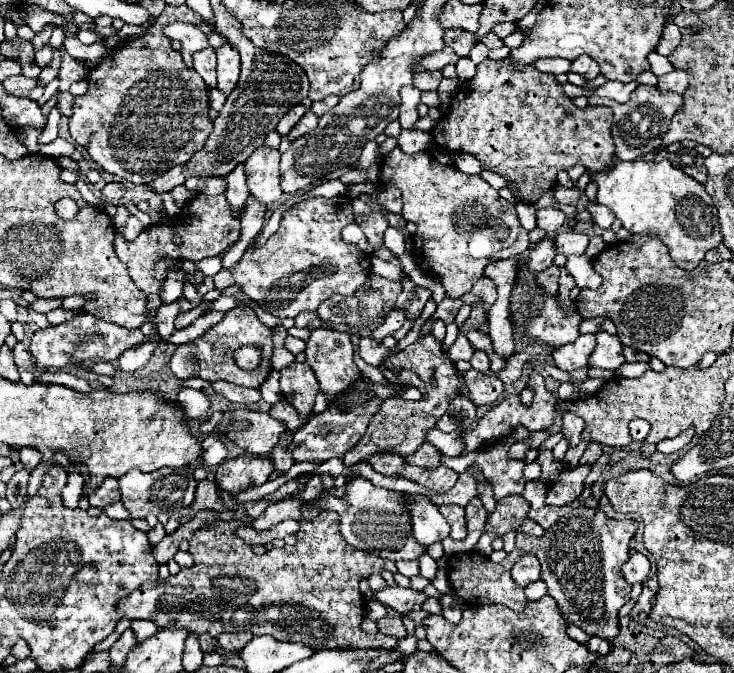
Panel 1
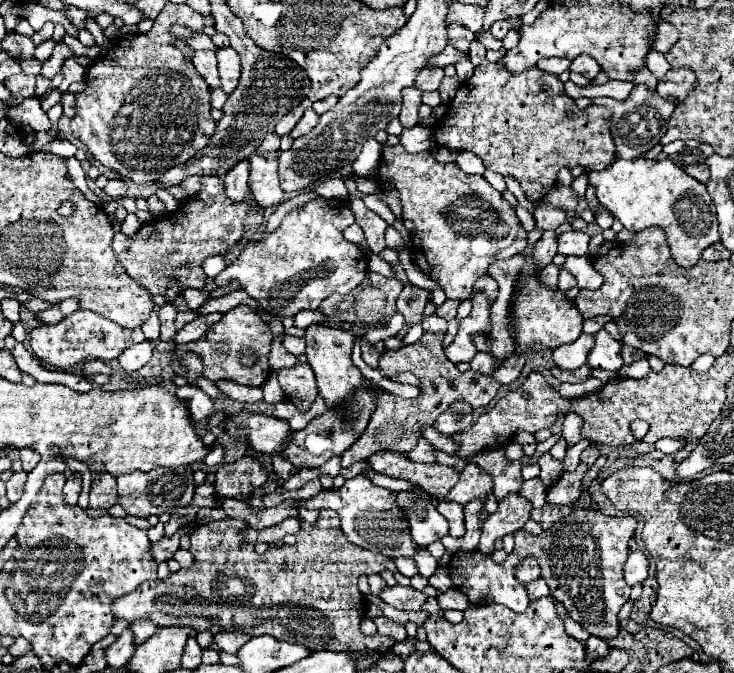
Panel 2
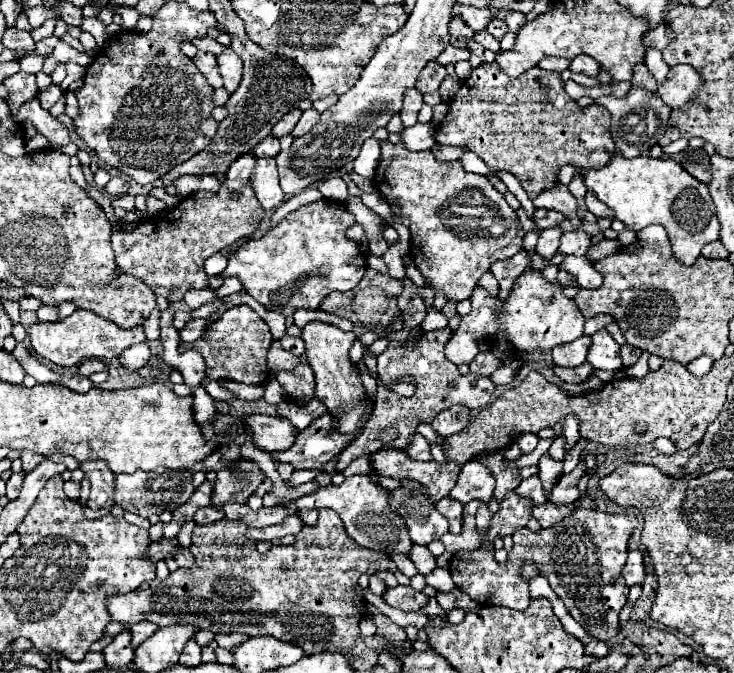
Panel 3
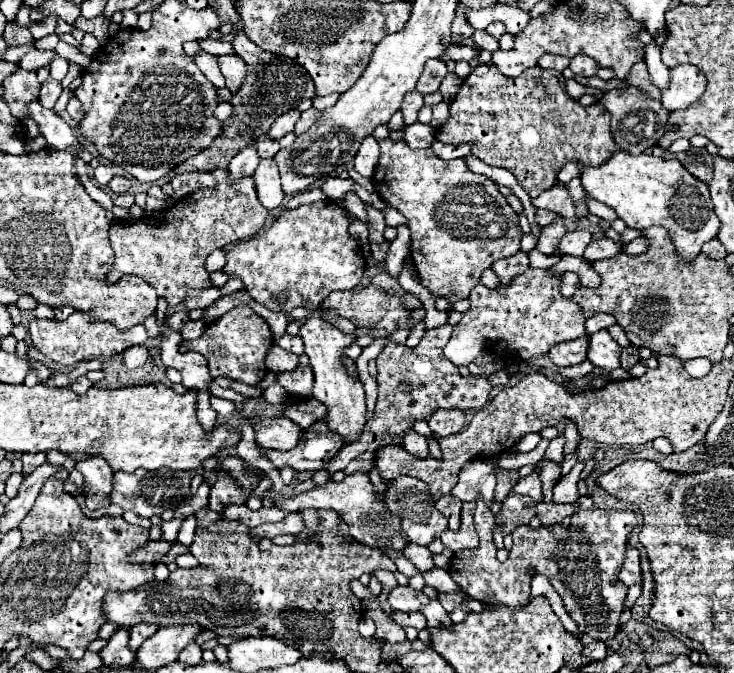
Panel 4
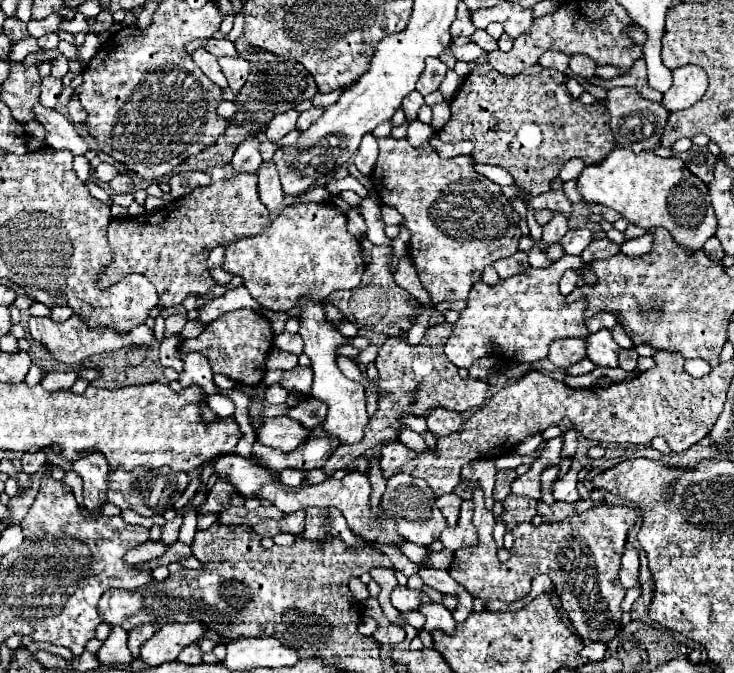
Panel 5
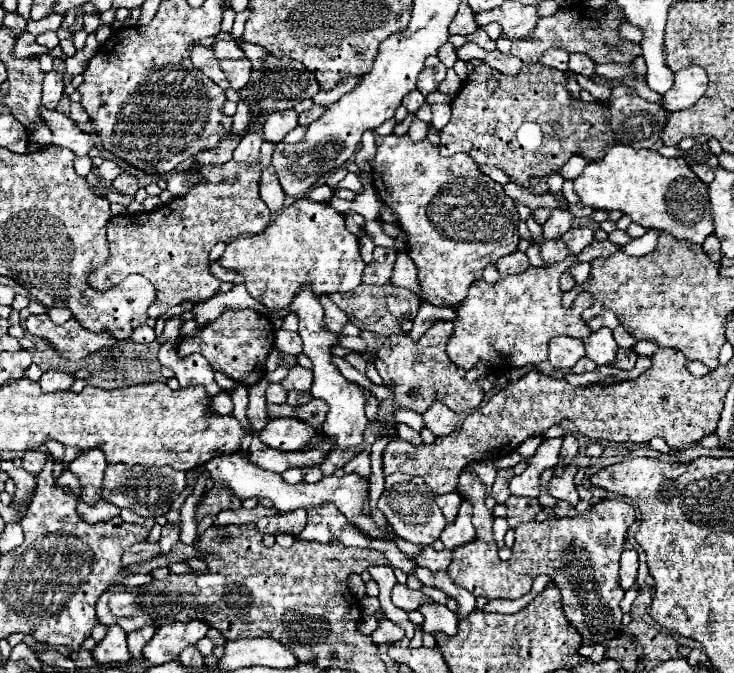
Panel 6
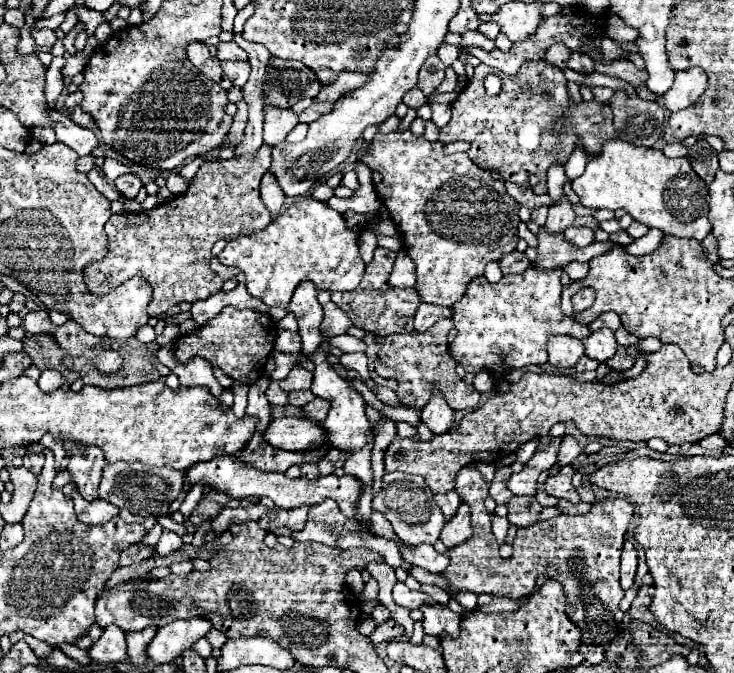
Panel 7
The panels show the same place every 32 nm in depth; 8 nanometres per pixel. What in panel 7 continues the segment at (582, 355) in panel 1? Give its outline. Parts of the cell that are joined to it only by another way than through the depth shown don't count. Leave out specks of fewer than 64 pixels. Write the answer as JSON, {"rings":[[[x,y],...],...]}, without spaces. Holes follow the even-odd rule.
{"rings":[[[556,336],[548,340],[548,362],[560,368],[572,368],[584,354],[584,344],[572,336]]]}

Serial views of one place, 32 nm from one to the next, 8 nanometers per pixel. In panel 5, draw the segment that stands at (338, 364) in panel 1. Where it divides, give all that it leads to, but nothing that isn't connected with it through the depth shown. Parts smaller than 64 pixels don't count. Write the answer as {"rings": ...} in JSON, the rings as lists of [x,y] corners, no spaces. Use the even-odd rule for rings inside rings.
{"rings":[[[302,298],[300,304],[302,318],[300,318],[300,336],[304,340],[304,354],[312,360],[314,370],[314,384],[312,384],[312,396],[328,404],[328,416],[324,420],[324,428],[328,434],[334,434],[342,444],[356,444],[362,440],[364,426],[368,424],[366,414],[366,398],[364,398],[364,386],[360,382],[348,380],[342,370],[336,364],[338,348],[348,342],[346,336],[342,336],[338,330],[332,330],[332,326],[326,322],[322,304],[308,302],[308,298]]]}

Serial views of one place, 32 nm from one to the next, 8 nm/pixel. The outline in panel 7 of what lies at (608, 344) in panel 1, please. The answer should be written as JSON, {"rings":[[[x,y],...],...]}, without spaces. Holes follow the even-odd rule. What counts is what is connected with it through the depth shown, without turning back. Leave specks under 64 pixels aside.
{"rings":[[[600,328],[582,342],[586,346],[586,356],[590,356],[592,360],[596,360],[600,364],[608,362],[616,354],[616,348],[618,348],[614,332],[610,328]]]}

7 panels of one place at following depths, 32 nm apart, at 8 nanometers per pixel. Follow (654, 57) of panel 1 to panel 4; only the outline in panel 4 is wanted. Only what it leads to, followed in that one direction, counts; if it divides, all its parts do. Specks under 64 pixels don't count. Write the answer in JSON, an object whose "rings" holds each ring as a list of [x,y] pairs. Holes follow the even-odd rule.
{"rings":[[[648,44],[644,48],[644,62],[647,65],[647,70],[650,76],[651,82],[658,86],[658,88],[664,88],[668,86],[668,78],[670,78],[670,70],[668,66],[660,60],[660,48],[656,44]]]}

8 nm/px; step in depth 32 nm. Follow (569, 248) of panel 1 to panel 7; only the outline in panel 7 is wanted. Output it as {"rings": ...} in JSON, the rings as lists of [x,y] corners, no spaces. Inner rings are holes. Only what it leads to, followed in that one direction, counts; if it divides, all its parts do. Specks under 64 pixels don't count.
{"rings":[[[570,226],[566,232],[564,232],[564,238],[574,244],[576,248],[584,248],[588,244],[594,242],[594,232],[590,228],[576,228],[576,226]]]}

